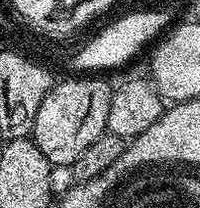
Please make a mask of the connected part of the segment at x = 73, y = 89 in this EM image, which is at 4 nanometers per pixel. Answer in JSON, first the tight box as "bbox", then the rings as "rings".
{"bbox":[30,74,112,166],"rings":[[[79,74],[71,79],[75,80],[52,83],[37,109],[30,135],[37,150],[41,150],[53,166],[74,165],[75,160],[81,158],[81,154],[85,154],[85,150],[107,131],[112,85],[99,80],[103,78],[95,74]]]}

